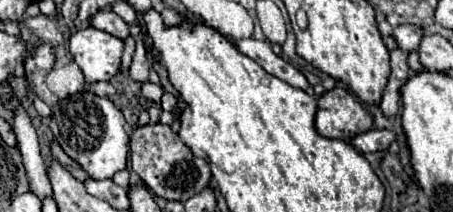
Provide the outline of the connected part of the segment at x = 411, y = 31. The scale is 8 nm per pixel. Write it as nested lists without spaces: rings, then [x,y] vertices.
[[[400,25],[394,29],[394,39],[398,43],[398,47],[406,53],[410,51],[418,51],[418,43],[422,41],[422,27],[418,25]]]

